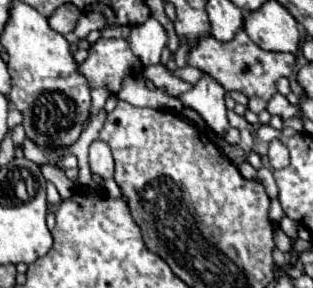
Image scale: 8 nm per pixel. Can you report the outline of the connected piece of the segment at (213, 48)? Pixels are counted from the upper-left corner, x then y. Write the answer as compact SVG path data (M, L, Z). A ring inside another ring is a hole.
M241 29L233 41L223 43L215 37L203 37L197 47L189 53L189 65L199 67L201 71L213 75L225 91L241 91L247 97L261 97L269 101L277 93L279 77L289 77L295 67L295 57L291 53L273 53L255 45L249 35Z

